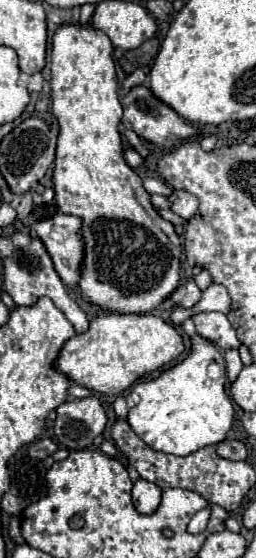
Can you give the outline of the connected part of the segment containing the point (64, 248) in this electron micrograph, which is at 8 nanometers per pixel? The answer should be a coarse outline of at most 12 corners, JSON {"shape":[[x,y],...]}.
{"shape":[[61,212],[35,226],[69,288],[83,260],[81,220]]}

